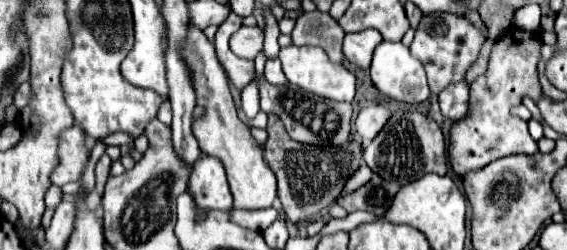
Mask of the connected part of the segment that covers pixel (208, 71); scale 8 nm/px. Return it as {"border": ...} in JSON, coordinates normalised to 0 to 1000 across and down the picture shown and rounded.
{"border":[[[333,112],[333,152],[326,184],[326,240],[340,280],[344,360],[347,360],[347,416],[362,424],[362,464],[340,488],[340,536],[351,568],[351,592],[365,624],[379,624],[397,656],[407,776],[411,776],[411,832],[425,840],[464,840],[478,832],[489,800],[489,712],[481,680],[464,640],[464,592],[453,560],[439,536],[439,512],[418,472],[414,416],[400,344],[400,304],[379,224],[379,184],[362,152],[362,136],[347,112]]]}

